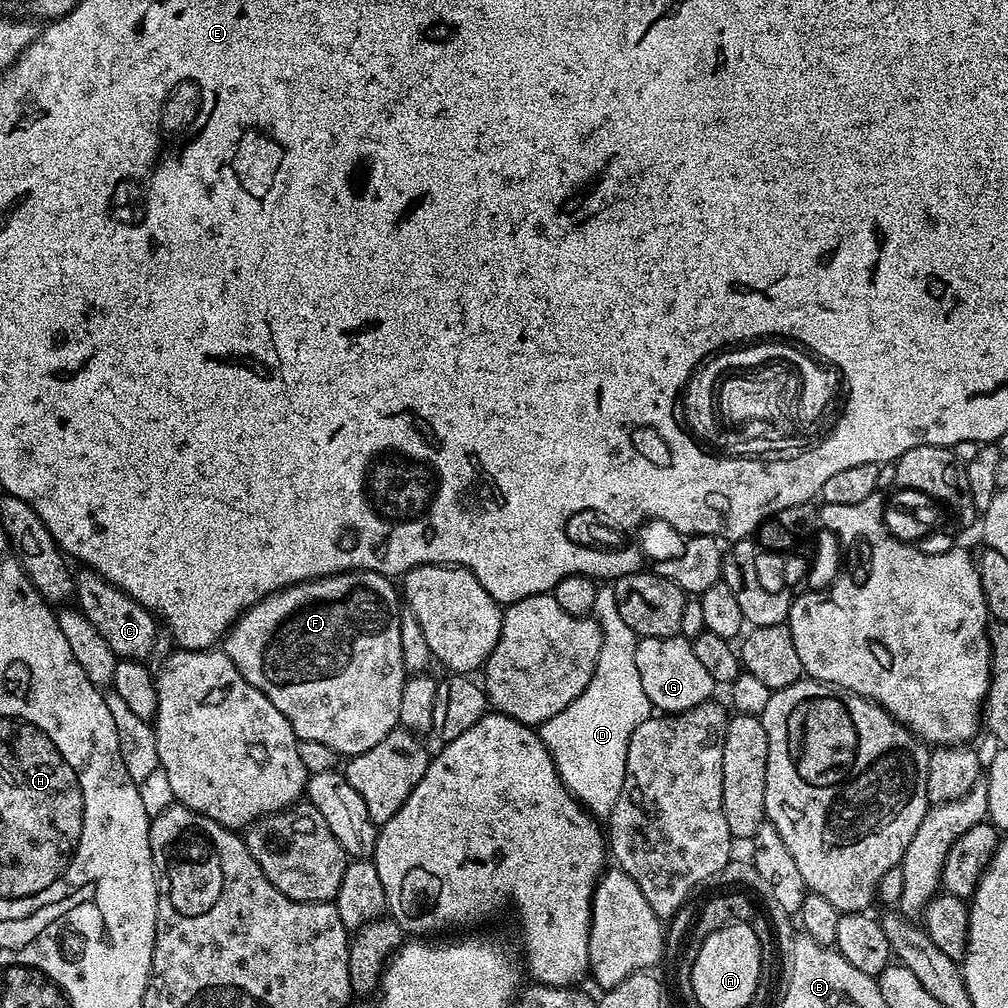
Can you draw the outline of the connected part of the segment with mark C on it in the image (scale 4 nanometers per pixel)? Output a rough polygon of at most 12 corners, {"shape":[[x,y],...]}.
{"shape":[[90,568],[75,603],[113,654],[147,661],[157,617]]}

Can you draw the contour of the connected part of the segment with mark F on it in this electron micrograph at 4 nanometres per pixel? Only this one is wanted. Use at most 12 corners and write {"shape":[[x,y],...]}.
{"shape":[[337,572],[244,609],[222,651],[297,741],[400,722],[401,597]]}

